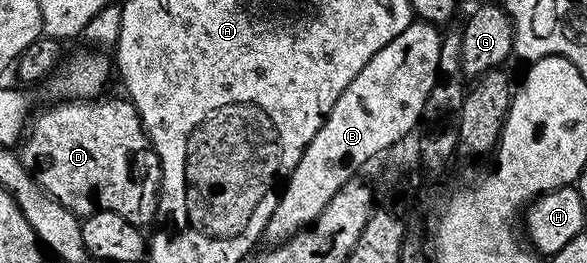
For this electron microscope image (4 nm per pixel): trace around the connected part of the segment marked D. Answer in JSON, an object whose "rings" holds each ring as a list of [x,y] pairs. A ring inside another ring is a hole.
{"rings":[[[121,95],[108,97],[65,99],[60,103],[53,103],[50,109],[45,109],[37,118],[32,118],[27,136],[20,142],[19,156],[23,167],[32,172],[43,191],[47,191],[73,213],[90,215],[96,211],[111,211],[133,225],[149,227],[154,224],[157,198],[161,196],[161,160],[153,150],[139,111],[132,101]]]}

